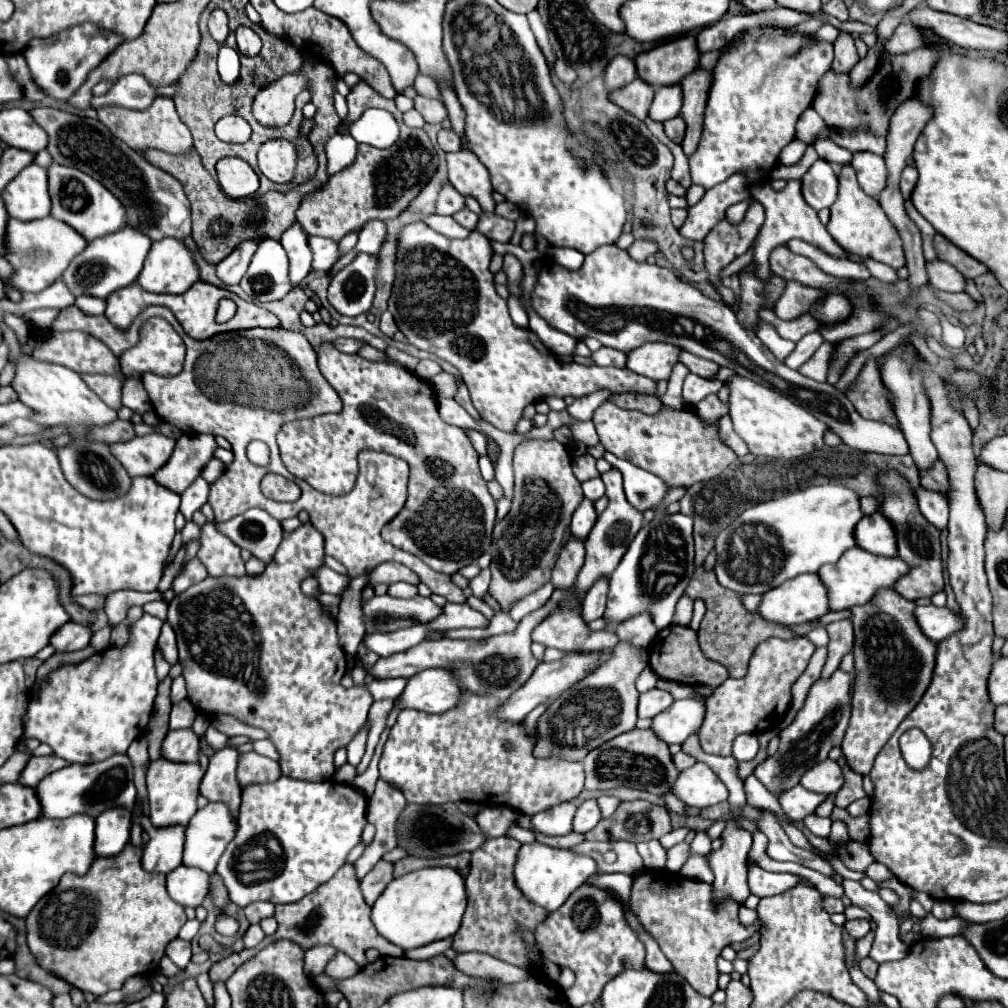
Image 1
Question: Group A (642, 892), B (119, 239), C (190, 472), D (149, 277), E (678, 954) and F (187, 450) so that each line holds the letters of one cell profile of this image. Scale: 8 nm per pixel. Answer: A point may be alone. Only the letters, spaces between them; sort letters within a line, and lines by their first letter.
A E
B
C F
D

